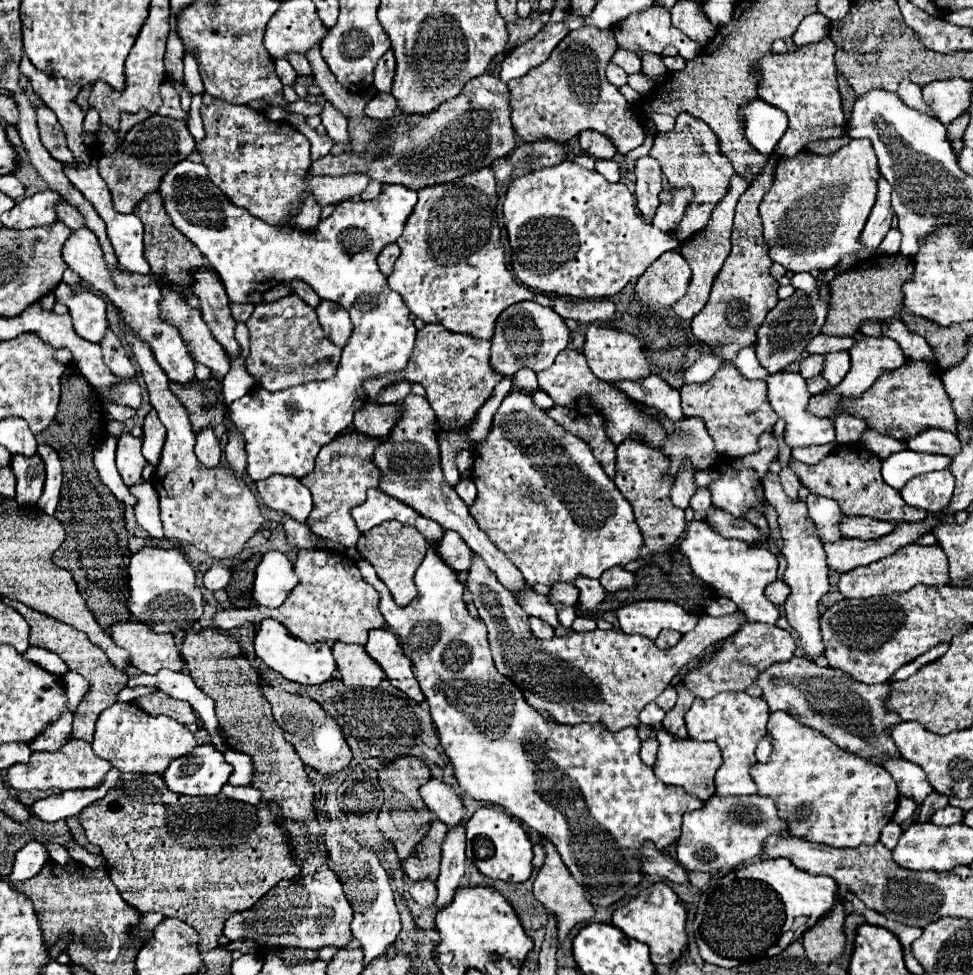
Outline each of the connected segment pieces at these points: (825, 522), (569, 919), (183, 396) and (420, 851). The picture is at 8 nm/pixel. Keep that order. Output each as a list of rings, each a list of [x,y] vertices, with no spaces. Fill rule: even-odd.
[[[812,493],[806,499],[806,507],[808,507],[808,519],[814,523],[820,535],[820,541],[828,543],[830,541],[830,515],[842,515],[842,509],[838,507],[834,499],[812,495]]]
[[[542,839],[542,849],[546,853],[546,859],[544,859],[544,865],[540,867],[540,871],[538,871],[536,879],[534,879],[534,897],[550,913],[556,915],[556,919],[558,919],[558,941],[562,943],[564,937],[570,933],[570,929],[576,923],[582,923],[582,921],[588,921],[588,919],[594,917],[594,909],[592,909],[592,903],[586,899],[584,887],[572,877],[572,873],[568,871],[568,867],[560,859],[554,843],[550,839]]]
[[[218,377],[210,379],[206,385],[200,385],[196,381],[192,387],[180,387],[178,383],[170,383],[170,391],[186,407],[194,433],[212,427],[216,437],[222,439],[226,427],[222,411],[222,383],[218,381]]]
[[[434,821],[430,825],[430,831],[426,833],[426,837],[416,845],[414,855],[408,857],[406,861],[402,861],[402,869],[412,881],[420,881],[426,877],[430,877],[430,879],[438,877],[440,845],[442,845],[446,831],[448,831],[448,827],[444,823]]]

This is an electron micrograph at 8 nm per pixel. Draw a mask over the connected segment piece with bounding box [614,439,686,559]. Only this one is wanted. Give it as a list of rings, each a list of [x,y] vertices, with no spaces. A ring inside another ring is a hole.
[[[626,439],[616,447],[616,477],[614,483],[620,489],[620,493],[628,499],[628,503],[634,509],[636,523],[644,535],[644,547],[640,557],[650,557],[654,553],[662,553],[670,549],[678,537],[682,535],[686,527],[684,511],[676,507],[670,501],[670,489],[672,489],[672,475],[668,475],[670,461],[666,455],[660,455],[660,451],[648,447],[642,441]]]

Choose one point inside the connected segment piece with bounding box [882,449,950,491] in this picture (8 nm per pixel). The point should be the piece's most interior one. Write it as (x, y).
(897, 469)

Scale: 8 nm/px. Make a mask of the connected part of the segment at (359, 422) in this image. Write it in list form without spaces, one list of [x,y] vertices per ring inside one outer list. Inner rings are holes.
[[[366,403],[354,415],[354,427],[358,433],[382,439],[392,429],[392,423],[398,419],[400,405],[380,405],[380,403]]]

